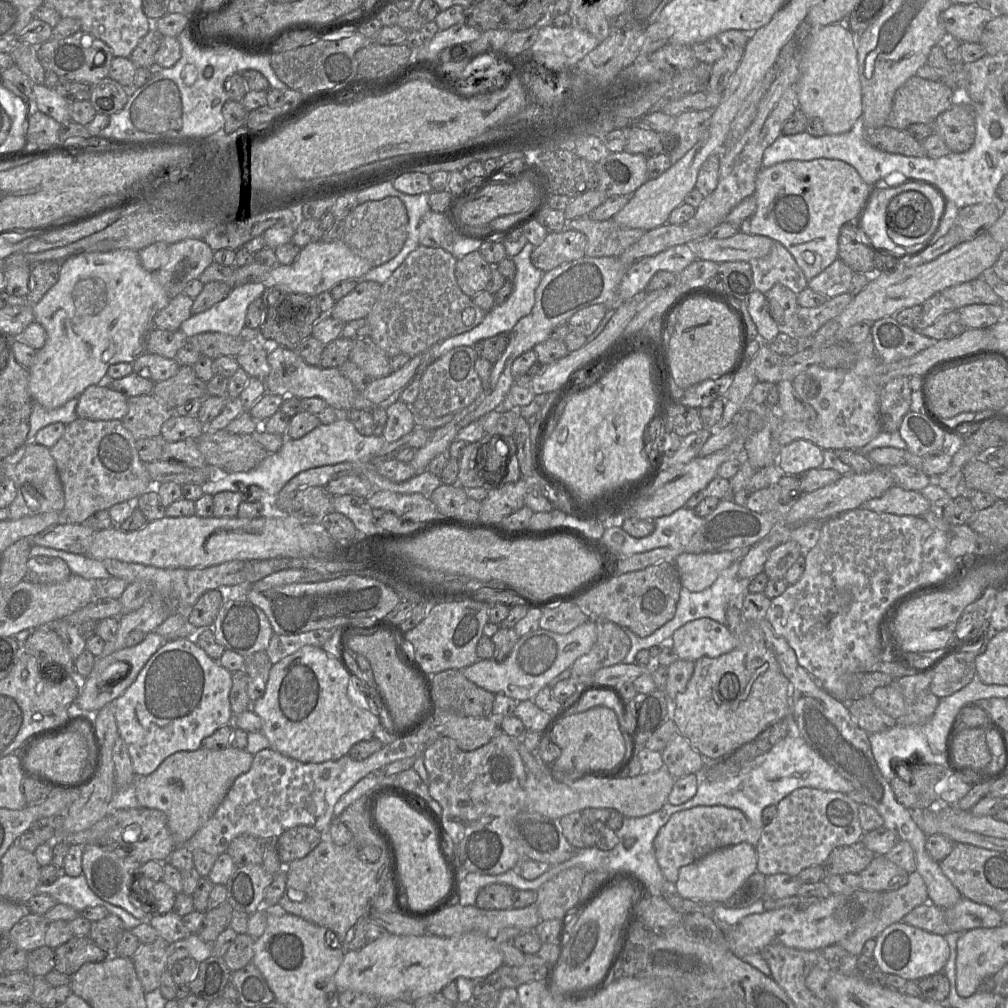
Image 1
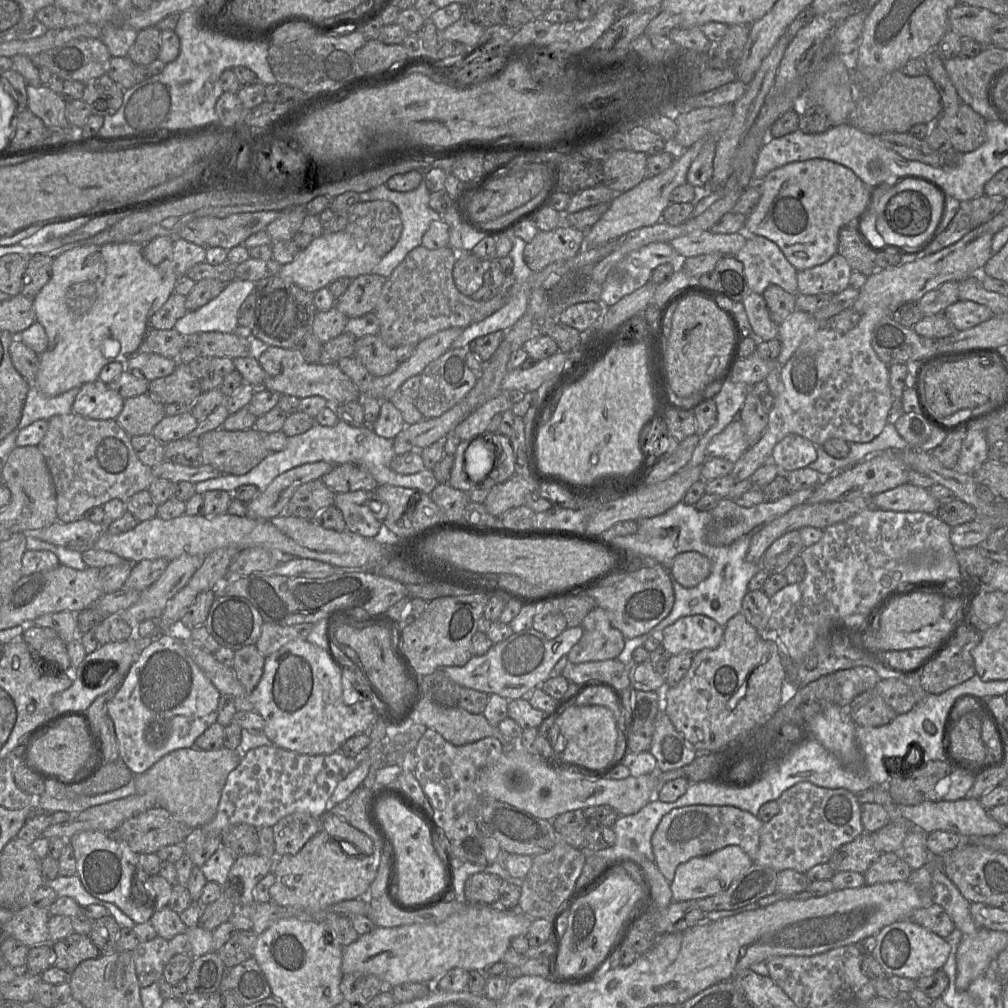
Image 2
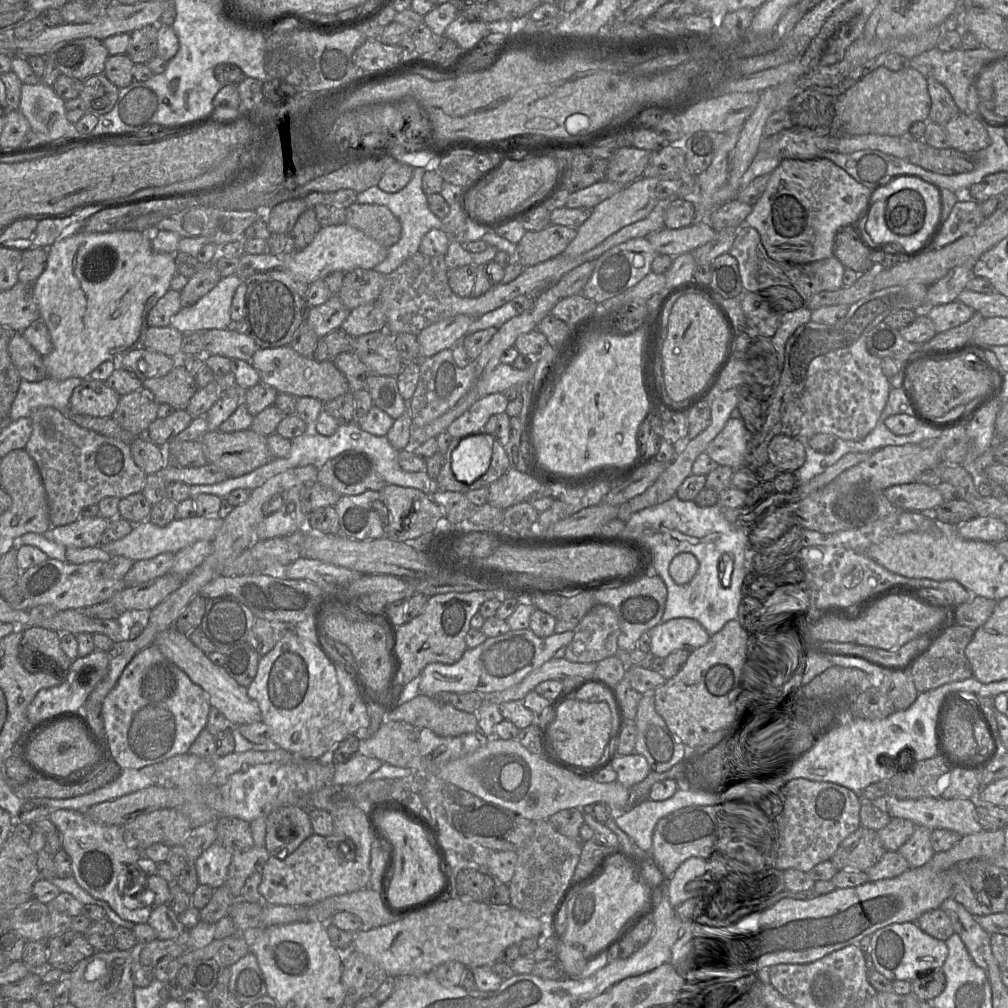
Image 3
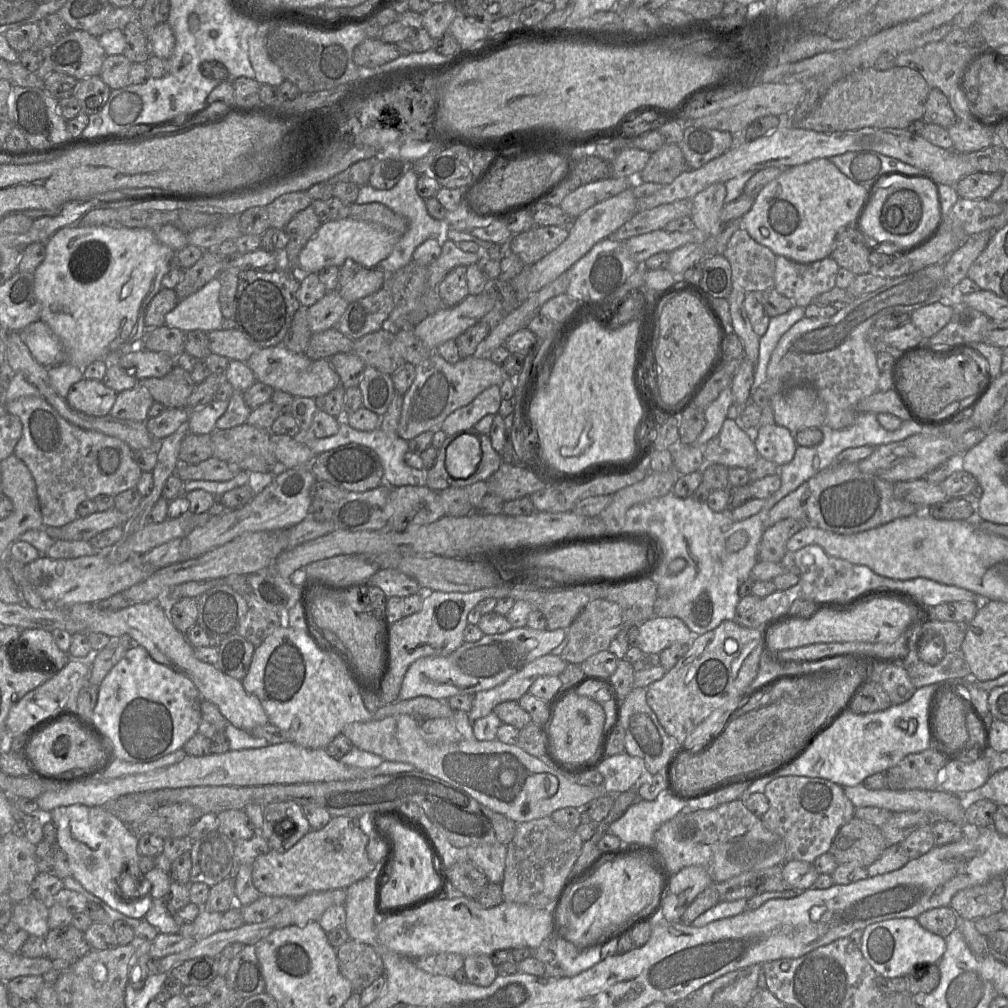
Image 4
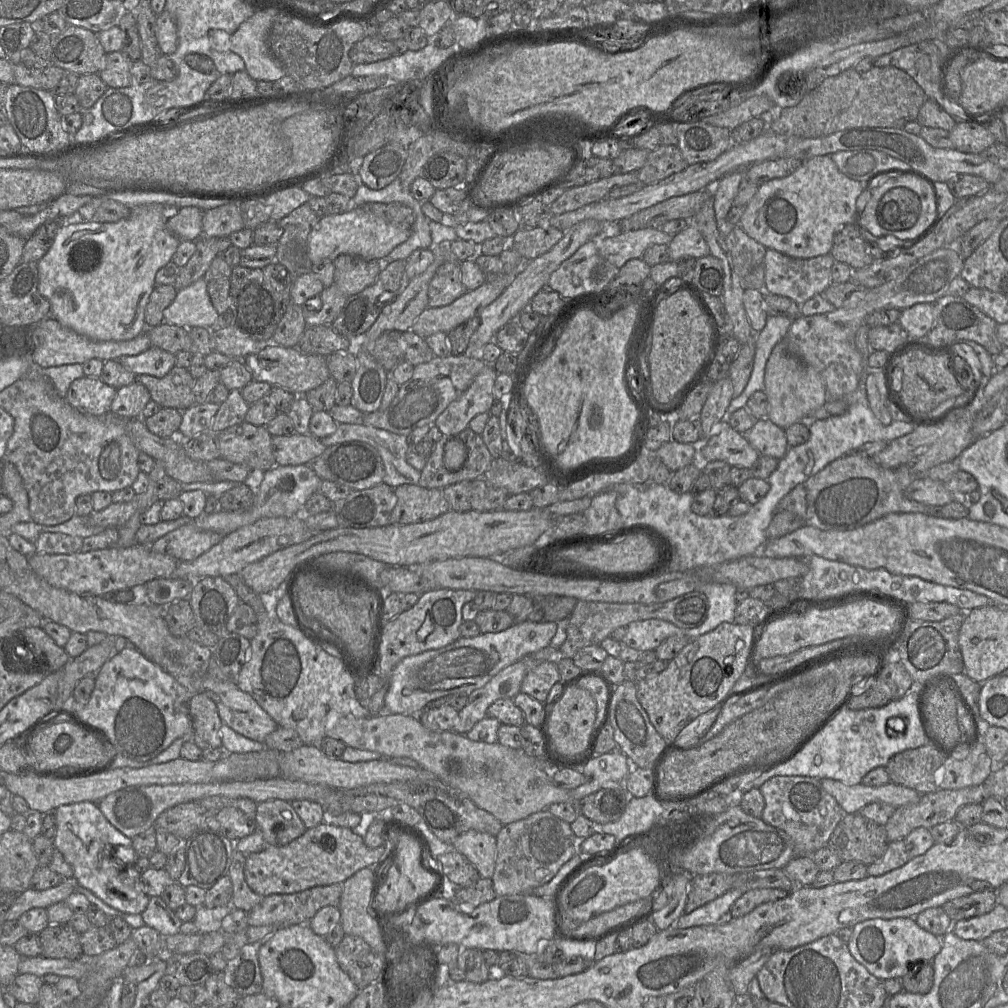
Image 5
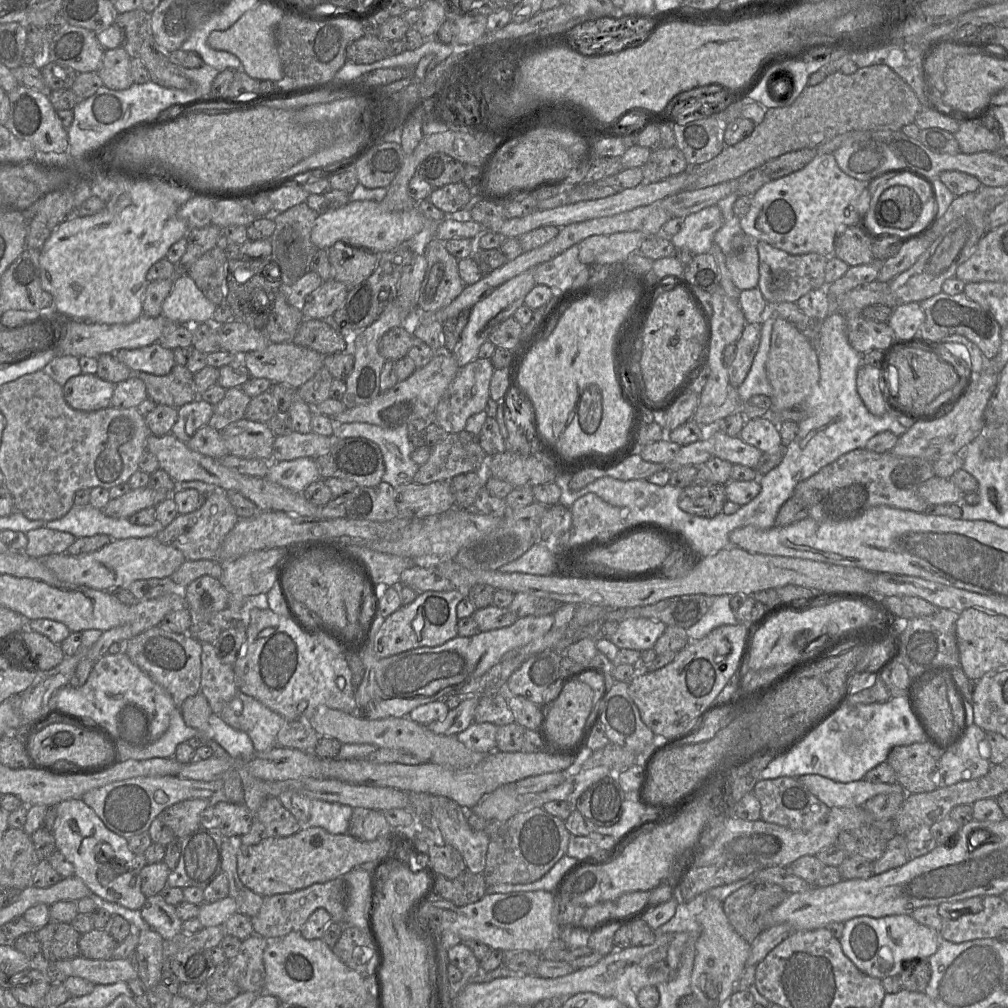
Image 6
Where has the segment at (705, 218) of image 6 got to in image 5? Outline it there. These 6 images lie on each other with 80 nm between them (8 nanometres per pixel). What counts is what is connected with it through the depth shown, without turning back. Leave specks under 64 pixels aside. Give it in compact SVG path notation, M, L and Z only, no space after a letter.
M692 222L674 235L668 246L670 260L673 262L677 262L682 257L699 259L710 255L710 249L705 238Z

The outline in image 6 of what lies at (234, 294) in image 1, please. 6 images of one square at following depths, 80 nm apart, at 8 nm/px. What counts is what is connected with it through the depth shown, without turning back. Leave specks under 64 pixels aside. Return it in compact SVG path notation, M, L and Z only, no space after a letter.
M183 275L173 282L173 288L162 304L162 316L182 324L211 323L217 305L208 300L193 279Z

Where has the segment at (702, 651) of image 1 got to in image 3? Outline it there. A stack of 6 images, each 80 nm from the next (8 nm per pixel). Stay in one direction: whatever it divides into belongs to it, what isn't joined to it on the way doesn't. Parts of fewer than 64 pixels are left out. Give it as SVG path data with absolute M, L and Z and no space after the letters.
M674 618L650 629L650 652L666 658L676 650L693 651L710 639L710 634L697 621L691 618Z

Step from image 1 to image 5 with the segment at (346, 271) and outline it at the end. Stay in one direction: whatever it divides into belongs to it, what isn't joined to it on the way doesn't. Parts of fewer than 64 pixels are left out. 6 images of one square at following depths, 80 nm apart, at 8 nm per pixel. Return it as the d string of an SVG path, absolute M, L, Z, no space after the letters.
M352 205L343 213L319 218L308 236L308 255L312 263L327 259L334 261L341 254L358 256L365 260L384 261L387 255L410 235L410 229L396 227L364 207Z

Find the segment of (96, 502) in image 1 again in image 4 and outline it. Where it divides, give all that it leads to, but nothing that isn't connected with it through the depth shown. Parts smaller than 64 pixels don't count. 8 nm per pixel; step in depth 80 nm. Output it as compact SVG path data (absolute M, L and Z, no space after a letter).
M26 396L11 401L7 404L7 412L17 416L22 423L22 435L13 454L26 464L35 480L44 527L69 524L78 517L77 508L80 503L94 500L100 494L114 497L136 488L142 470L134 459L134 451L124 441L68 422L42 396Z

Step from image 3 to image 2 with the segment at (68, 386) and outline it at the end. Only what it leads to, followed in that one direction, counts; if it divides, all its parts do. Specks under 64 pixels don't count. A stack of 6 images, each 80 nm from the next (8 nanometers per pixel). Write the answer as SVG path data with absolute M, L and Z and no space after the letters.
M33 383L29 384L22 417L19 422L19 430L37 420L49 420L55 415L71 413L79 389L80 387L75 387L60 395L48 396Z

